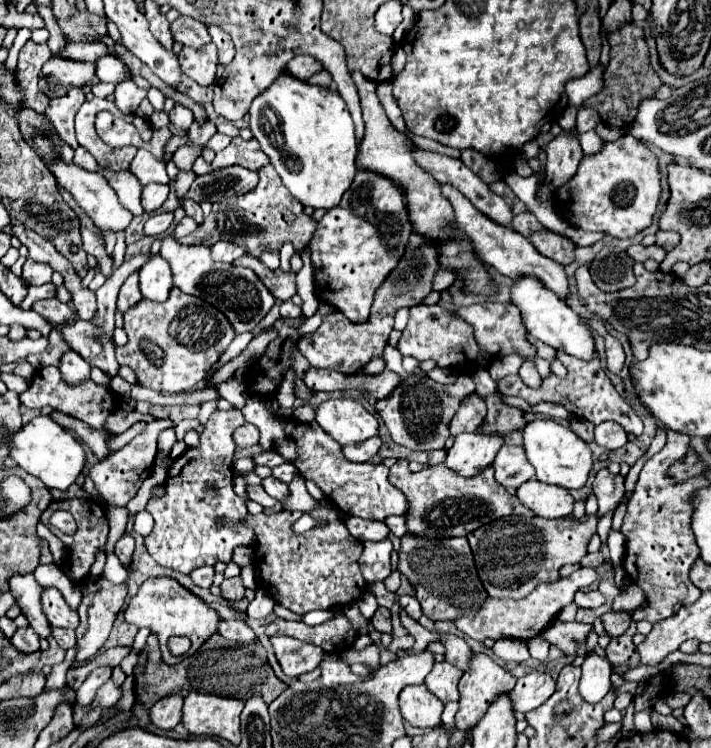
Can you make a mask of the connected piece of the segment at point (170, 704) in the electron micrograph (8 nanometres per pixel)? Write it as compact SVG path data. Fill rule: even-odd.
M169 695L159 699L151 707L151 723L159 729L173 729L181 721L181 707L183 707L183 697L181 695Z

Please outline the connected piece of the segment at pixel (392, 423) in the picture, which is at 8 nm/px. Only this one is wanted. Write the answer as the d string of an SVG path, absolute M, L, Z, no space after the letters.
M407 375L395 391L379 399L375 409L385 421L391 437L395 443L411 449L411 451L429 451L429 449L443 449L449 437L449 421L455 415L461 399L467 393L475 391L475 383L469 375L461 375L455 385L443 385L433 381L427 375Z

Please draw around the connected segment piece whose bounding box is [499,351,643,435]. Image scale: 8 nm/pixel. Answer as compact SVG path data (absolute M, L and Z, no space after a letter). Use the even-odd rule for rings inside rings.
M559 352L559 360L563 362L563 365L567 367L567 377L565 379L559 379L555 375L547 377L543 381L543 387L541 389L529 389L519 375L507 375L505 379L499 381L499 391L503 391L505 395L515 395L515 397L523 397L529 405L537 405L541 401L553 401L553 403L561 403L569 413L573 413L575 417L581 417L581 419L587 419L595 425L611 419L615 423L619 423L627 433L633 433L633 435L641 435L643 433L643 421L639 419L639 415L633 411L631 405L625 403L625 399L617 393L617 389L613 387L611 379L605 375L600 363L599 353L594 353L594 358L588 362L581 359L575 359L573 355L567 355L567 353Z

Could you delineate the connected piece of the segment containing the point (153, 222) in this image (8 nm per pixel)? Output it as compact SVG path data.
M171 211L157 213L157 215L153 215L153 217L147 219L145 233L147 235L161 235L161 233L165 233L171 227L171 223L173 223L173 213Z

